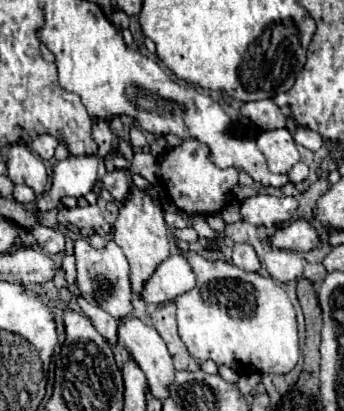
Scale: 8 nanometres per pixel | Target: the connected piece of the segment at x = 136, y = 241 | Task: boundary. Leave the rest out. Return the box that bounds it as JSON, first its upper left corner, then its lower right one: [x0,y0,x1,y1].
[112,188,170,296]

